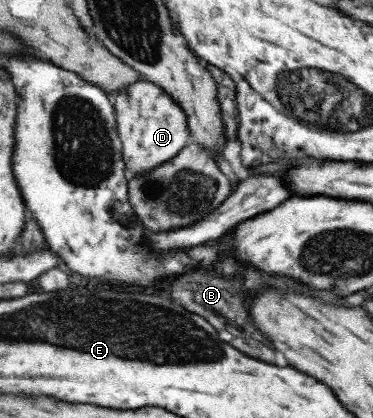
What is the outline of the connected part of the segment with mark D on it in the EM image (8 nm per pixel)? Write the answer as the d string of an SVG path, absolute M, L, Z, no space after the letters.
M148 79L132 84L113 97L118 116L117 127L123 141L124 160L127 161L127 172L130 176L138 173L152 172L154 167L174 159L184 147L192 141L188 115L175 97L158 83Z

